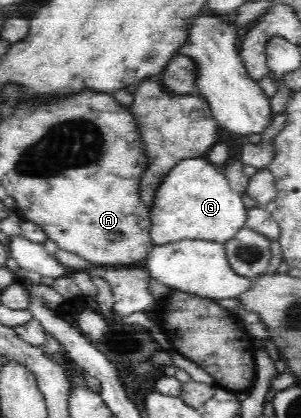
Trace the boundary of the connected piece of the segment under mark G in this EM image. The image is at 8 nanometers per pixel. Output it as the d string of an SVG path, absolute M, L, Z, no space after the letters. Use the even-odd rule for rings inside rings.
M203 156L183 159L169 171L155 191L154 207L150 210L150 238L155 246L182 239L225 243L247 220L248 208L242 196L228 183L223 167L212 164Z

